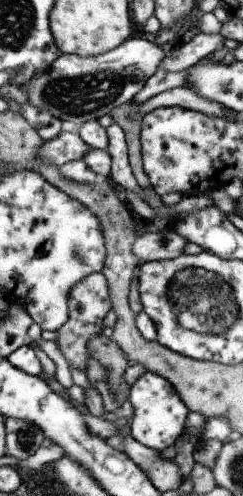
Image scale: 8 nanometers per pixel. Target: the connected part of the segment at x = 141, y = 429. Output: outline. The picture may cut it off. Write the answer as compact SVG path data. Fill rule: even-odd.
M146 370L130 388L128 399L134 409L134 416L129 420L128 432L130 432L134 441L147 448L156 450L158 453L162 453L166 448L174 445L176 440L183 434L186 428L188 408L184 405L182 399L179 398L172 384L167 379L162 378L161 375Z

